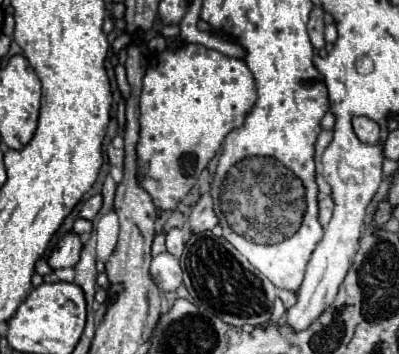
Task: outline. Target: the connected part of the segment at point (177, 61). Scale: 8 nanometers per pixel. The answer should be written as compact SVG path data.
M188 44L150 58L140 96L140 140L138 140L138 182L162 210L174 210L196 184L200 172L220 150L224 138L244 124L246 114L256 102L254 76L246 62L228 58L202 44Z

